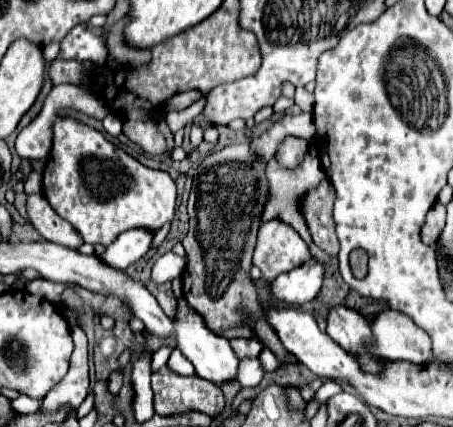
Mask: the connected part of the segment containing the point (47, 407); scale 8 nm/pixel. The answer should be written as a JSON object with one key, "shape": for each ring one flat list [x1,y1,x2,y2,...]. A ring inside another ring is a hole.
{"shape":[[72,327,71,336,74,337,74,353,70,358,70,369,66,377,44,397,42,411,56,411,64,405,78,407,90,389,88,365,88,339,80,327]]}

